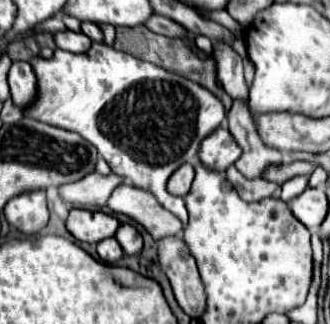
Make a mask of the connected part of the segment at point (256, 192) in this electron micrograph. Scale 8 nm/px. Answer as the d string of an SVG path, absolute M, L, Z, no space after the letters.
M231 165L227 171L226 176L229 182L233 184L237 194L241 196L241 200L245 202L257 202L263 198L273 196L279 186L275 182L267 182L267 180L247 180L243 178L243 174L239 174L239 170L235 165Z

